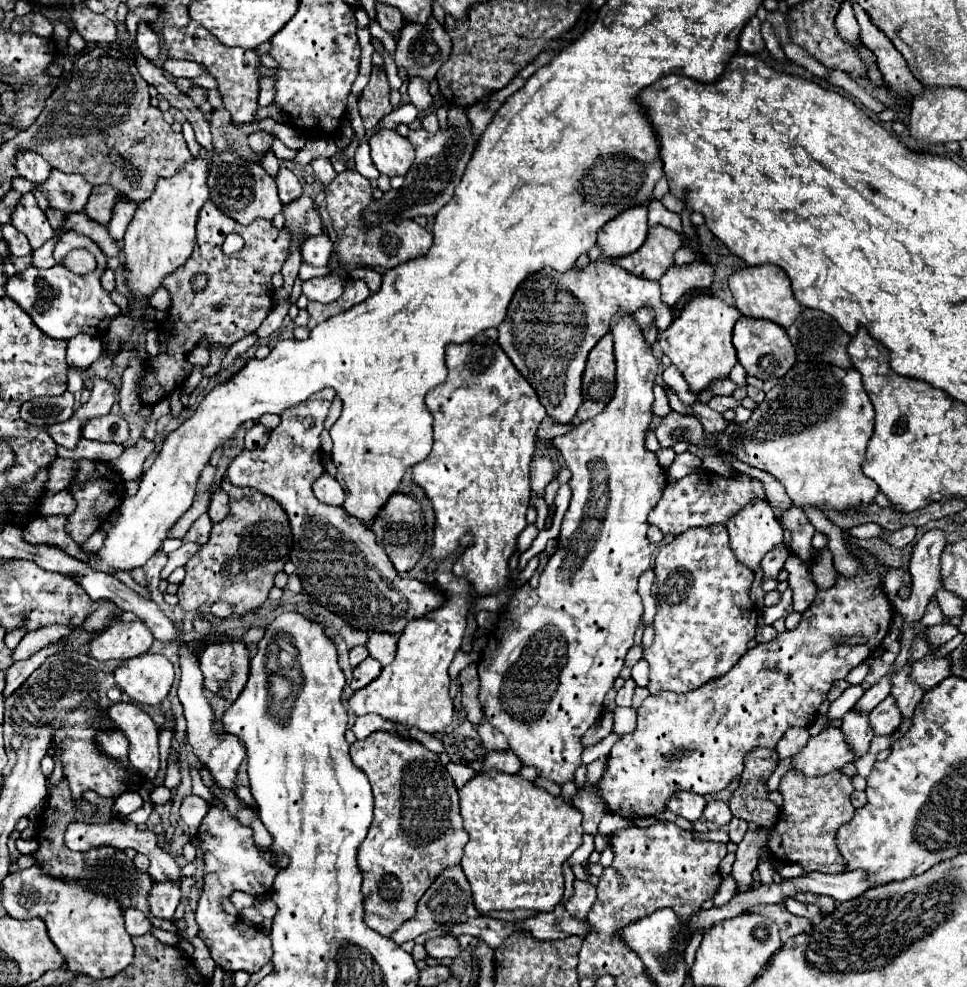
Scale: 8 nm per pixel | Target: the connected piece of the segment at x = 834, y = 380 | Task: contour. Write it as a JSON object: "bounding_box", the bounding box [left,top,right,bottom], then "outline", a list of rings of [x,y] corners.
{"bounding_box":[720,362,878,510],"outline":[[[796,362],[782,378],[780,382],[770,390],[766,392],[766,398],[762,404],[758,404],[758,408],[754,410],[754,414],[750,416],[750,420],[746,424],[740,424],[736,426],[734,422],[730,424],[730,430],[726,430],[722,436],[720,436],[720,446],[724,446],[724,450],[734,450],[736,448],[736,458],[758,468],[758,470],[764,470],[768,474],[772,474],[784,488],[786,488],[786,494],[790,496],[792,504],[794,506],[804,506],[804,504],[810,504],[810,506],[822,506],[822,504],[828,504],[828,506],[836,506],[836,510],[844,510],[844,506],[860,506],[860,504],[872,504],[874,502],[874,496],[878,492],[878,486],[876,482],[872,482],[870,478],[866,478],[862,474],[862,462],[864,462],[864,452],[866,452],[866,444],[872,436],[872,430],[874,430],[874,410],[872,410],[872,404],[870,404],[870,398],[862,386],[862,378],[858,374],[858,370],[854,368],[840,368],[840,366],[834,366],[834,364],[824,364],[824,362]]]}

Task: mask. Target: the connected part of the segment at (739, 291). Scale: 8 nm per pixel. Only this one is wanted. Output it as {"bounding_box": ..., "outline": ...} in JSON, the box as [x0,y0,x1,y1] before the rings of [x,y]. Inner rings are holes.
{"bounding_box":[728,264,802,328],"outline":[[[758,264],[758,266],[746,266],[742,270],[736,270],[728,280],[728,288],[734,296],[734,306],[741,314],[772,320],[782,328],[790,326],[796,320],[796,314],[800,314],[802,310],[802,306],[796,302],[790,290],[790,282],[784,270],[780,270],[780,266],[774,266],[774,264]]]}

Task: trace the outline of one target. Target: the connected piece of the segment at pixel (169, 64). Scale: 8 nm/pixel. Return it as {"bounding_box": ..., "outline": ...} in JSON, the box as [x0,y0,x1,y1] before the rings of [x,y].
{"bounding_box":[162,60,204,78],"outline":[[[166,60],[162,68],[174,78],[196,78],[204,74],[204,70],[196,66],[196,62],[184,62],[184,60]]]}

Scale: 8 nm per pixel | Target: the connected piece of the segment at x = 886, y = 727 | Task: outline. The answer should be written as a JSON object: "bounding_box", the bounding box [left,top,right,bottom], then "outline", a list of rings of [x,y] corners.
{"bounding_box":[870,696,902,736],"outline":[[[892,696],[884,698],[872,712],[870,712],[870,726],[876,730],[878,736],[892,734],[902,722],[902,712]]]}

